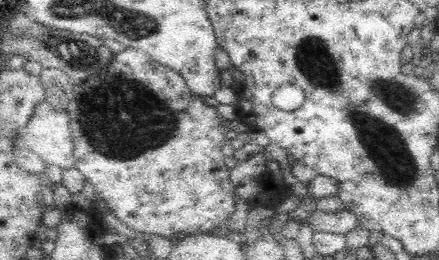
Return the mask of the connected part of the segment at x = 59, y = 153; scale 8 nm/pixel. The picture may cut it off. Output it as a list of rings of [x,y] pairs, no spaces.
[[[41,101],[36,105],[30,121],[25,125],[22,132],[27,140],[28,149],[36,152],[48,166],[58,166],[63,170],[74,167],[74,140],[70,127],[70,116],[66,109],[56,110],[50,103]]]

